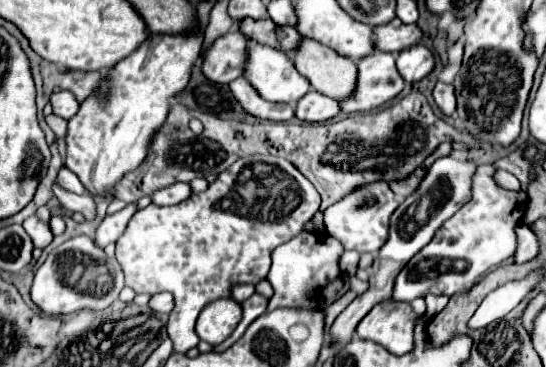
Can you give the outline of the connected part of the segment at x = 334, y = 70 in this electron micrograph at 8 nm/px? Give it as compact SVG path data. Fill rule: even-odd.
M305 36L291 52L291 58L299 74L303 74L317 92L335 100L341 100L353 92L357 66L351 58L341 56L329 46Z

